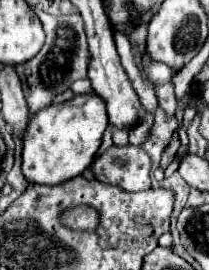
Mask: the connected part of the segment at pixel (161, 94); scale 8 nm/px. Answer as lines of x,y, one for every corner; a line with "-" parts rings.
172,83
158,85
158,87
156,87
156,95
158,95
160,107
162,107
168,115
174,115
174,111
176,111
176,95
174,95

